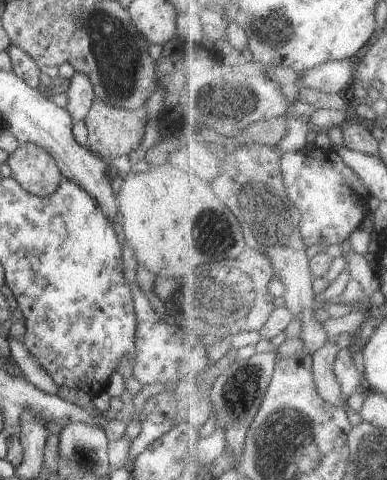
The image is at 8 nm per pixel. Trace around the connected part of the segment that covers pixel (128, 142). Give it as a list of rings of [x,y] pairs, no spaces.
[[[95,97],[88,115],[84,119],[88,130],[85,147],[107,162],[111,162],[114,159],[126,159],[126,153],[130,153],[132,149],[136,149],[142,143],[145,132],[145,120],[142,119],[142,115],[144,115],[142,111],[116,107]]]

